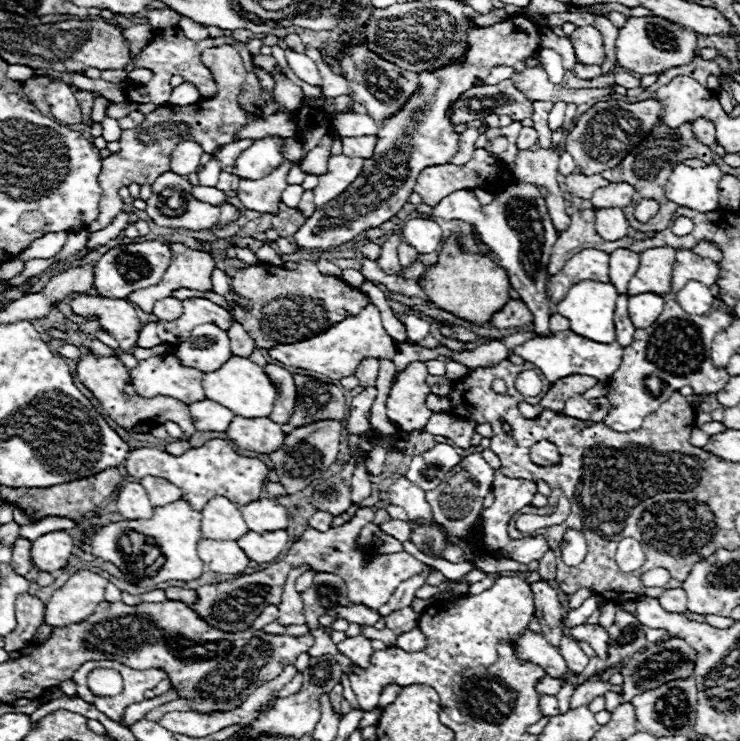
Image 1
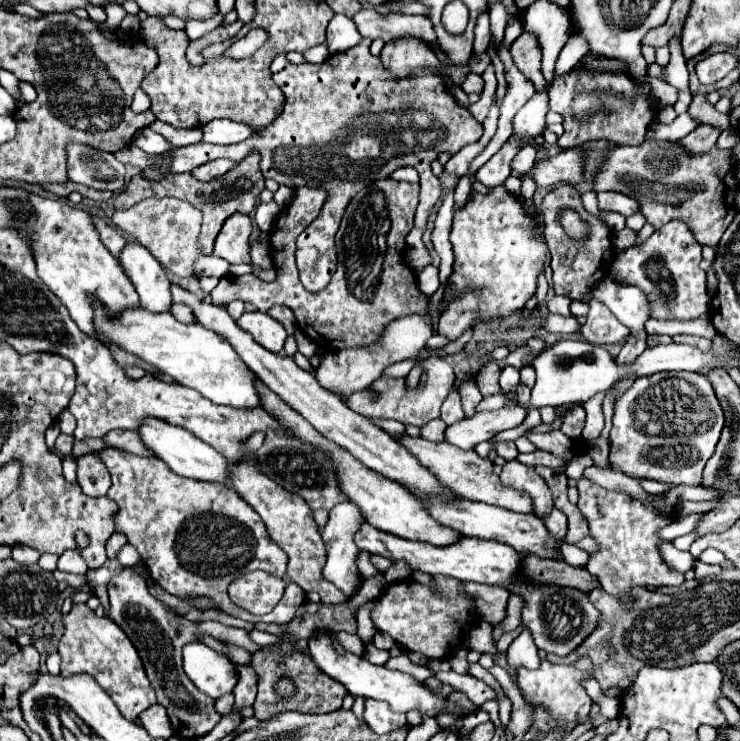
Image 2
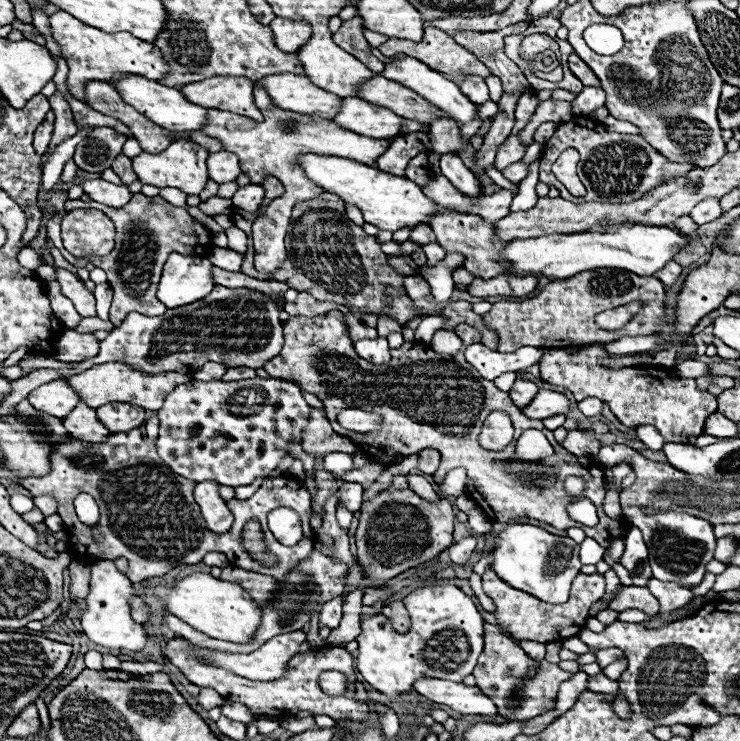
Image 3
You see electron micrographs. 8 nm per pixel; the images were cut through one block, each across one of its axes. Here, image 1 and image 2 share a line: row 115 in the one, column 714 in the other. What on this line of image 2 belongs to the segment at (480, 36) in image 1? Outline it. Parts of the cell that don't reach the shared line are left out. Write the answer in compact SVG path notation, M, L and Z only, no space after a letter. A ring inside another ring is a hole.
M658 372L638 378L636 384L614 406L614 426L610 430L612 470L638 480L656 480L674 486L696 486L702 480L706 460L712 456L724 426L722 408L706 376L696 372Z

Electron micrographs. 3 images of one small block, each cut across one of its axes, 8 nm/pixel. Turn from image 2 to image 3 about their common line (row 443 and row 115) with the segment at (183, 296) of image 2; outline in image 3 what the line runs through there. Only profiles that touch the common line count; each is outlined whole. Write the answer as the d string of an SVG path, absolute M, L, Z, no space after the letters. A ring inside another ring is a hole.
M342 98L340 112L332 118L334 124L338 124L344 130L356 132L360 136L368 138L394 138L400 134L400 122L402 116L380 108L366 104L360 98Z

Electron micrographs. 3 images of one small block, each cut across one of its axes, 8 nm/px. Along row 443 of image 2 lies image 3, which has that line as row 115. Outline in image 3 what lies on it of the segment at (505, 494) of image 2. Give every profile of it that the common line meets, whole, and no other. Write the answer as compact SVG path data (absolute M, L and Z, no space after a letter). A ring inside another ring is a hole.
M376 74L368 82L364 82L356 90L356 96L368 104L374 104L380 108L390 108L392 112L396 112L408 120L430 122L436 116L446 116L434 104L430 104L428 100L418 96L414 90L402 86L400 82L388 80L382 74Z

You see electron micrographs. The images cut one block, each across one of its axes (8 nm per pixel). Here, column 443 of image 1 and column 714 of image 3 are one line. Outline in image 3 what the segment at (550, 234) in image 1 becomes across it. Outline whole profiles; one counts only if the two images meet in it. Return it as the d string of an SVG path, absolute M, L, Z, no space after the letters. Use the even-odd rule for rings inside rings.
M702 200L692 212L690 212L690 218L696 222L696 224L706 224L706 222L712 222L714 218L722 216L722 210L718 206L718 200Z

